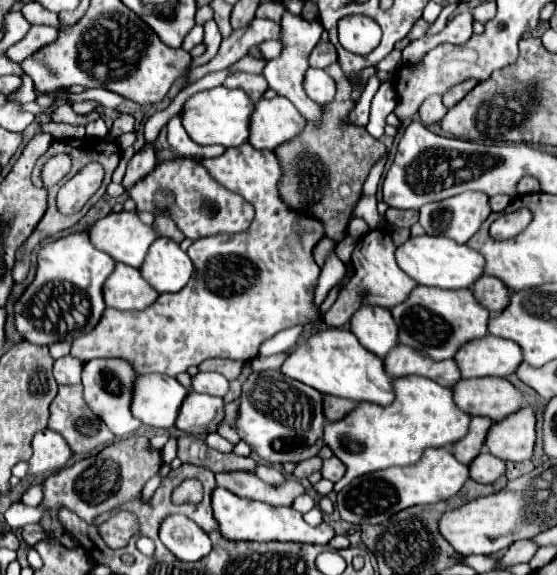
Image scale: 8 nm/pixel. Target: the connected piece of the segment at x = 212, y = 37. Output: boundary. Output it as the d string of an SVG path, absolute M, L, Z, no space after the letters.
M208 20L204 24L204 44L206 44L206 52L200 57L193 58L190 69L204 65L210 58L216 56L218 48L220 48L220 42L222 42L222 36L220 36L220 30L216 26L214 20Z

